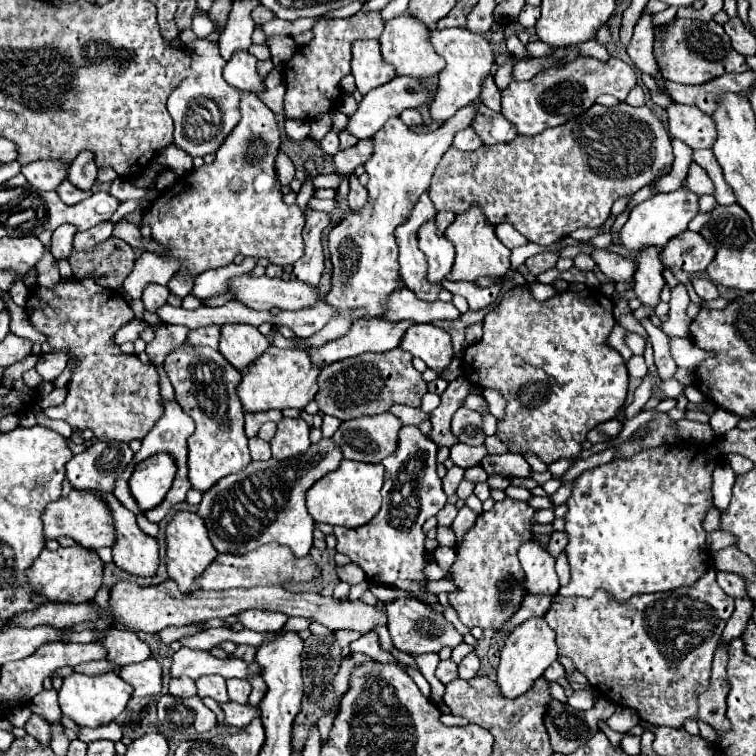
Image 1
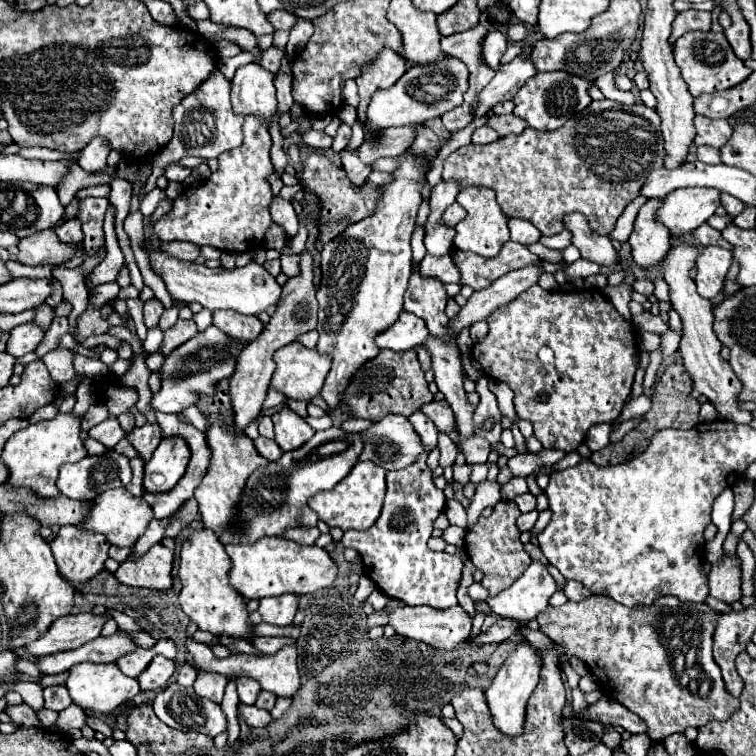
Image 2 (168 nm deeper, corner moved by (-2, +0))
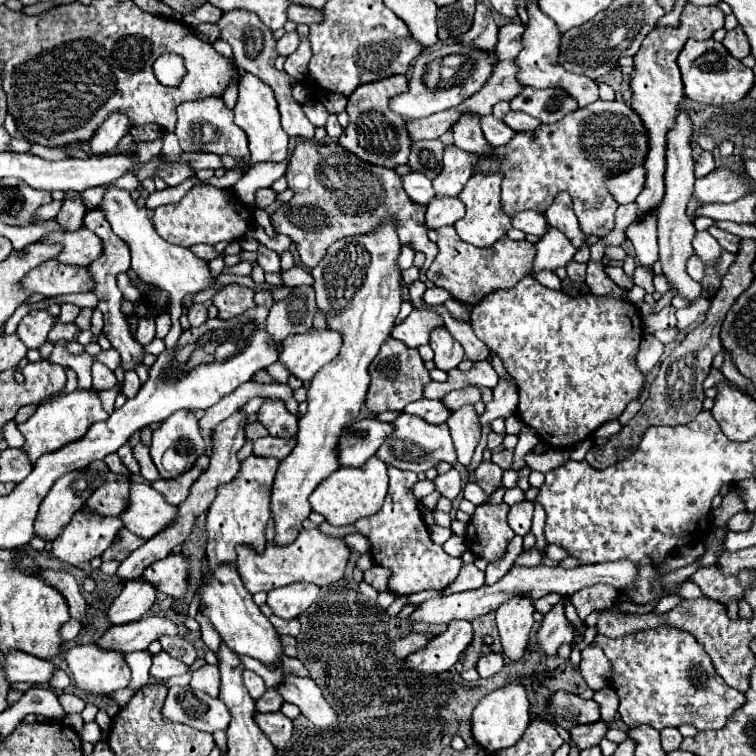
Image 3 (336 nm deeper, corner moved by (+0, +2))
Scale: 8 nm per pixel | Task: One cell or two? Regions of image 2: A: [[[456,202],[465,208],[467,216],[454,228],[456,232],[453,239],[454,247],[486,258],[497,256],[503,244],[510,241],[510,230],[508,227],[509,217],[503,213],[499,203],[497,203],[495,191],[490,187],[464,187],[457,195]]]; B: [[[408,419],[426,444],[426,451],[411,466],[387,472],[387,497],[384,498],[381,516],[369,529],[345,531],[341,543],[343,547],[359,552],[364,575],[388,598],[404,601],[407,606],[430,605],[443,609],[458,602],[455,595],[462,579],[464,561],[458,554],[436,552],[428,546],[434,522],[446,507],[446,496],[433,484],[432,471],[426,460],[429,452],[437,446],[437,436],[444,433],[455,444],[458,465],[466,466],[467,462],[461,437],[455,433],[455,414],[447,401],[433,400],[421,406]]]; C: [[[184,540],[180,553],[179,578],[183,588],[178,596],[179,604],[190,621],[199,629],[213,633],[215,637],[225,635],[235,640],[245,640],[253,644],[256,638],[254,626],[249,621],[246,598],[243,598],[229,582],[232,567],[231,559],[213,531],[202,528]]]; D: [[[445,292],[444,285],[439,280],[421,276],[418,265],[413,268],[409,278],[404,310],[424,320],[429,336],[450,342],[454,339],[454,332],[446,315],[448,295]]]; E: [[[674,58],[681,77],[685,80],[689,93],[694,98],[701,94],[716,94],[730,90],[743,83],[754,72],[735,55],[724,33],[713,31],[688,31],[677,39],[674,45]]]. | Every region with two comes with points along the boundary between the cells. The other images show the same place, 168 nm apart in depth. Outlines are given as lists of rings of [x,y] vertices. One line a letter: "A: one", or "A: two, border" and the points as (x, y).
A: one
B: two, border (420, 410), (430, 418), (440, 432)
C: one
D: one
E: one

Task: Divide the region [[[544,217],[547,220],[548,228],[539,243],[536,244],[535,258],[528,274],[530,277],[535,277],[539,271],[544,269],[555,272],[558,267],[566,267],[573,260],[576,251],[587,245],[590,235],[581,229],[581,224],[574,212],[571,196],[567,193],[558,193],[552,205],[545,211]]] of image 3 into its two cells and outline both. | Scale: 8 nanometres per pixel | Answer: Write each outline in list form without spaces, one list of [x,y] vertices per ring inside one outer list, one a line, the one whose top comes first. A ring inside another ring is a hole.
[[[558,193],[550,207],[544,213],[548,228],[558,229],[565,234],[576,250],[587,245],[588,233],[584,233],[581,224],[575,215],[571,196],[567,193]]]
[[[547,228],[545,235],[536,244],[535,258],[528,276],[535,277],[539,271],[554,271],[566,267],[576,253],[571,241],[558,229]]]

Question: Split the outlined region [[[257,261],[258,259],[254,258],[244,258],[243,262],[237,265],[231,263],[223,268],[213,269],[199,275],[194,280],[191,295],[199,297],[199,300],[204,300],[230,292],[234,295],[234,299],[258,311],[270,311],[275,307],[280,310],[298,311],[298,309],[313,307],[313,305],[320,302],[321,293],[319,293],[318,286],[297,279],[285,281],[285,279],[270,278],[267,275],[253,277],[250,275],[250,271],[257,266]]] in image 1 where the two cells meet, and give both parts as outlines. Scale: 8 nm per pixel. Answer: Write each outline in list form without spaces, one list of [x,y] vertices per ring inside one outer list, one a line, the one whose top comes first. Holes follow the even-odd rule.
[[[244,258],[242,263],[231,263],[223,268],[217,268],[199,275],[194,280],[191,295],[199,300],[209,299],[228,293],[228,283],[235,277],[241,277],[257,266],[258,259]]]
[[[250,273],[231,279],[228,292],[234,295],[234,299],[258,311],[270,311],[275,307],[298,311],[313,307],[321,300],[318,286],[297,279],[285,281],[267,275],[253,277]]]

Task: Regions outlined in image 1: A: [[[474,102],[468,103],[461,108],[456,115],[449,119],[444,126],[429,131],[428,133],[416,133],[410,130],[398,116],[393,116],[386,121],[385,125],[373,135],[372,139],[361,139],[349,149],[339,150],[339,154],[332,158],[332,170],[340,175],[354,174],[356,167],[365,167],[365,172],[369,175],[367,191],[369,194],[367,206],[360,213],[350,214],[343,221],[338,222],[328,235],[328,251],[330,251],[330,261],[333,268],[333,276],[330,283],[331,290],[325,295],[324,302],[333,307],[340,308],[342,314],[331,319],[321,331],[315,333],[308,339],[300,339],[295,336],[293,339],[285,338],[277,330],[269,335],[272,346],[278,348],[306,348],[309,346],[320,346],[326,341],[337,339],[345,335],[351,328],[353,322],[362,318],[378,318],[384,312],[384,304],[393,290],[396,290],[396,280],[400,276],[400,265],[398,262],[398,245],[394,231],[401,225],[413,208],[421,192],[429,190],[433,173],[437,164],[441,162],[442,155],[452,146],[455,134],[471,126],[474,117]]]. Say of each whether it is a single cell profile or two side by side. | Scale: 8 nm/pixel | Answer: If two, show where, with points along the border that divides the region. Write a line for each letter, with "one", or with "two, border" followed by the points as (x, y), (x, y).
A: two, border (372, 139), (372, 151), (363, 165)

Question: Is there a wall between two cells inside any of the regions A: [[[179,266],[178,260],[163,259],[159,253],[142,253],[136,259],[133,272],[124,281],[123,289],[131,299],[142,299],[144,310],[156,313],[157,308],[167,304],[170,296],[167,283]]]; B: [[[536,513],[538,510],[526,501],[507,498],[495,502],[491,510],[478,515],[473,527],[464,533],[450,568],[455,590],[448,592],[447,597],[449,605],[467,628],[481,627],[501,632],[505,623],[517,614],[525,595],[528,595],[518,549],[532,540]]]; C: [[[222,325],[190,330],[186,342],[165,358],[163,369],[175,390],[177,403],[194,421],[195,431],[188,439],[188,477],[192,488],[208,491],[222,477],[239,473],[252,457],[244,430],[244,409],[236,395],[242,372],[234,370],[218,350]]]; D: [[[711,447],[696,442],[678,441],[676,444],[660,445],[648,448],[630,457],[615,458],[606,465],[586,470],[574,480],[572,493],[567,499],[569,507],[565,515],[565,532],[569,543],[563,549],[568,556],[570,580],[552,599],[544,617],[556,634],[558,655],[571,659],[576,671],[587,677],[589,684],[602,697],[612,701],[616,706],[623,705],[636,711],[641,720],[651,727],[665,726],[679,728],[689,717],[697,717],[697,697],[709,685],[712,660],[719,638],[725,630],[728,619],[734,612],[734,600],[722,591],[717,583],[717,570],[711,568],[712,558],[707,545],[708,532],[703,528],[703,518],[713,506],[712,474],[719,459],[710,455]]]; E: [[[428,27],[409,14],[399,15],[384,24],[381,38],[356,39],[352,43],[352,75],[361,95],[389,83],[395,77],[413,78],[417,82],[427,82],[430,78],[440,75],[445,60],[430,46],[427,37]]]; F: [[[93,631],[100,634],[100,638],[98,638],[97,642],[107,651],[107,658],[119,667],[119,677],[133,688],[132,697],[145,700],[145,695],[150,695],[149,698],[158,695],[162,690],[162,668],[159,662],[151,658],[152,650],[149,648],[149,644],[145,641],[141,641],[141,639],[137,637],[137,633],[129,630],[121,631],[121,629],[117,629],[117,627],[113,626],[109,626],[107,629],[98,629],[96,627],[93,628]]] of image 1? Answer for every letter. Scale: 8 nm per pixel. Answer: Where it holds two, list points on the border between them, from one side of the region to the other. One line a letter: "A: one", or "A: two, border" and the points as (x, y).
A: two, border (166, 286), (159, 282), (150, 282), (139, 295), (140, 297)
B: one
C: two, border (185, 342), (201, 345), (217, 348)
D: two, border (710, 568), (692, 584), (618, 600), (600, 588), (588, 596), (557, 595)
E: two, border (379, 40), (380, 55), (392, 66), (398, 76)
F: two, border (150, 658), (139, 662), (131, 662), (119, 668)

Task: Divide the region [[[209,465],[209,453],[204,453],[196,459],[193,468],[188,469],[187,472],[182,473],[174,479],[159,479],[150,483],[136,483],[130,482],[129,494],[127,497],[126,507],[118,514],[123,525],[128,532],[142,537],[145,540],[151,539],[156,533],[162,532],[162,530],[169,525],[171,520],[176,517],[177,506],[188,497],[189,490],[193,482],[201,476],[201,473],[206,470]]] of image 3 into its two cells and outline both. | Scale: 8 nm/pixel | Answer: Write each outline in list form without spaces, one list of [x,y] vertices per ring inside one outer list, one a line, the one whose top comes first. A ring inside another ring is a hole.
[[[204,453],[196,459],[193,468],[182,473],[174,479],[159,479],[151,483],[151,488],[165,498],[165,502],[172,505],[180,505],[188,497],[189,490],[193,482],[201,476],[209,465],[209,453]]]
[[[133,481],[130,482],[126,507],[118,516],[128,532],[148,540],[162,532],[176,514],[177,506],[165,502],[150,483]]]

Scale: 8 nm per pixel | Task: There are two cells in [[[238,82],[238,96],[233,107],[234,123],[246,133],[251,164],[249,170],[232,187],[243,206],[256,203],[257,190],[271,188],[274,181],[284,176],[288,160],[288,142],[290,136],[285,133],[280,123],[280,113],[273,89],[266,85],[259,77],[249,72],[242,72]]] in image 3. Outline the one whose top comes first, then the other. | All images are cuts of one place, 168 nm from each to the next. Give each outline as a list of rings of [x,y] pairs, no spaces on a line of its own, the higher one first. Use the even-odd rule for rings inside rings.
[[[242,72],[237,82],[239,98],[233,107],[234,123],[248,137],[251,163],[286,160],[290,136],[285,133],[280,123],[280,113],[273,89],[249,72]]]
[[[287,159],[280,162],[251,163],[249,170],[232,187],[243,206],[256,203],[257,190],[271,188],[274,181],[284,176],[287,165]]]

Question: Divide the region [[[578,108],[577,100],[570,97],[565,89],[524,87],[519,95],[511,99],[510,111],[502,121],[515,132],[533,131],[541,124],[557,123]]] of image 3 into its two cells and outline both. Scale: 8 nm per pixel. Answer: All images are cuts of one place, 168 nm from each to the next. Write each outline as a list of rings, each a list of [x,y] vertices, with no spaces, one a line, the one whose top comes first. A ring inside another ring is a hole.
[[[524,87],[522,92],[510,101],[510,110],[531,115],[542,124],[557,123],[578,108],[577,100],[570,97],[565,89],[558,87]]]
[[[512,110],[505,114],[502,121],[515,132],[533,131],[533,129],[537,129],[542,124],[539,119],[535,119],[531,115]]]

